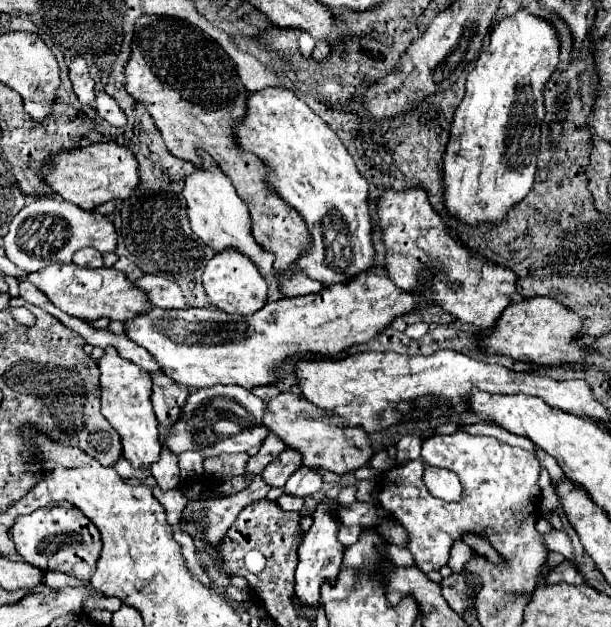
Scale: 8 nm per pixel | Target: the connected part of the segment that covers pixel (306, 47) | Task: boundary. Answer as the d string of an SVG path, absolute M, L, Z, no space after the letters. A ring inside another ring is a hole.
M301 32L299 34L299 46L301 46L301 52L309 58L313 48L315 48L315 38L311 34L307 34L307 32Z

